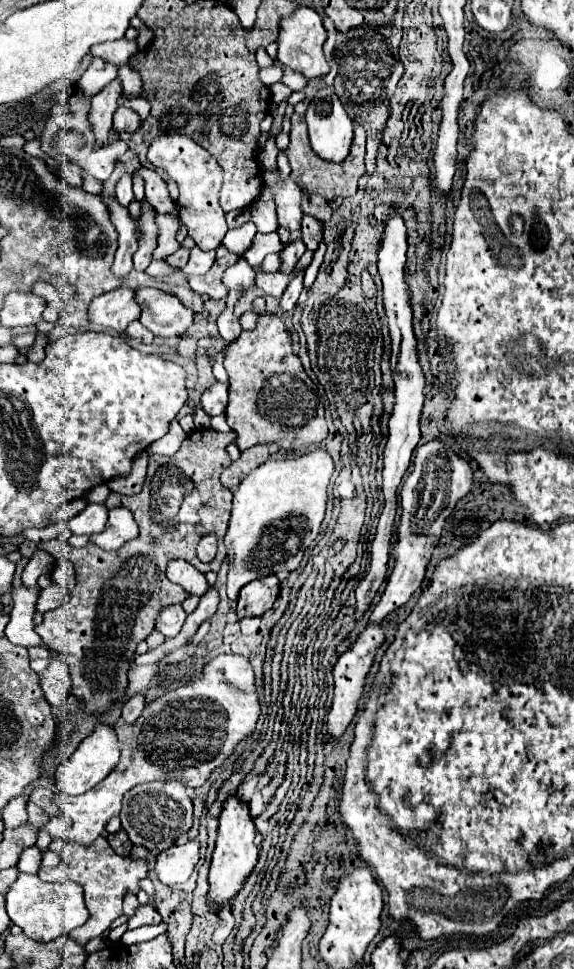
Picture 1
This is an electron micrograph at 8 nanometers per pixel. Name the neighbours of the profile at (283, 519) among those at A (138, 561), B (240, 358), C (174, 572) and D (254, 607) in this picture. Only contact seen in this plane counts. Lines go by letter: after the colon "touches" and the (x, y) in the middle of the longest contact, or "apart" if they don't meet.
A: touches (227, 524)
B: touches (311, 447)
C: apart
D: touches (252, 581)

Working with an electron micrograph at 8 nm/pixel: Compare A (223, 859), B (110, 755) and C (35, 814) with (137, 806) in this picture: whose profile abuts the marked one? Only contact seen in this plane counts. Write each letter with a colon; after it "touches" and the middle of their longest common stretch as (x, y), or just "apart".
A: apart
B: apart
C: apart

